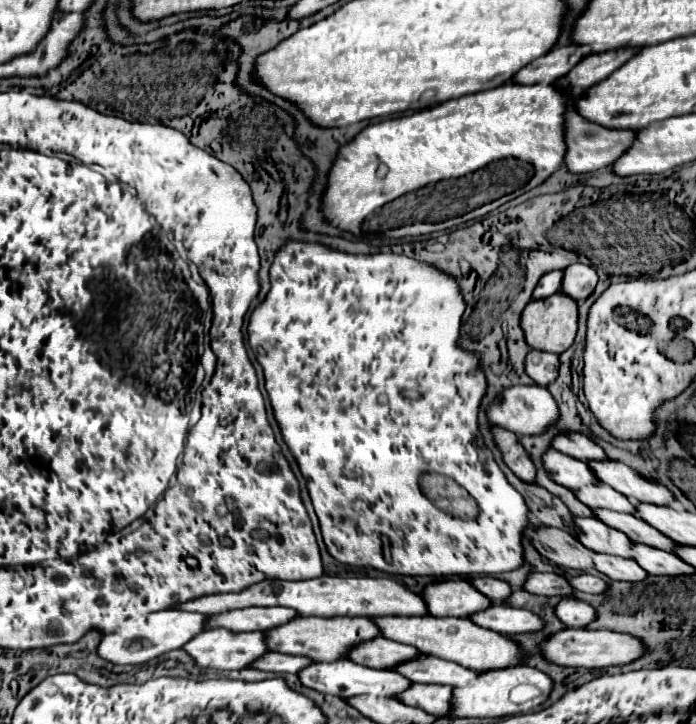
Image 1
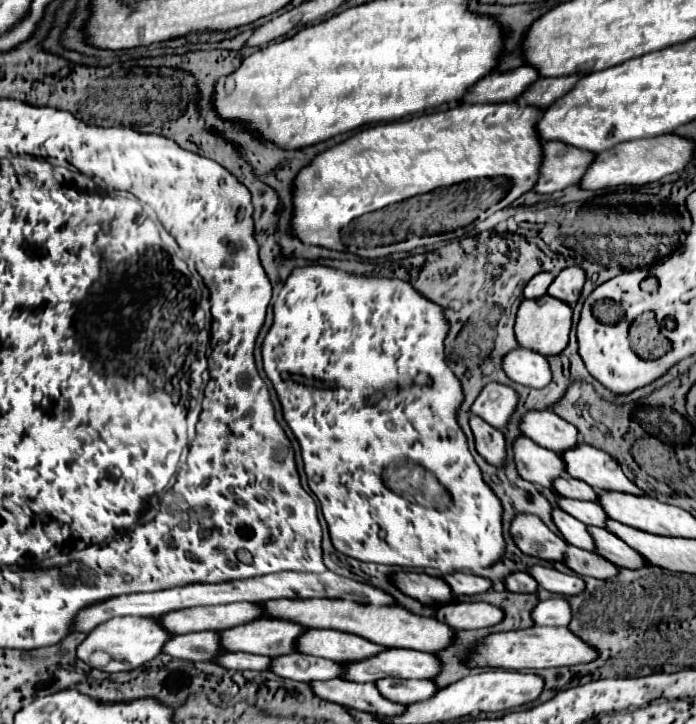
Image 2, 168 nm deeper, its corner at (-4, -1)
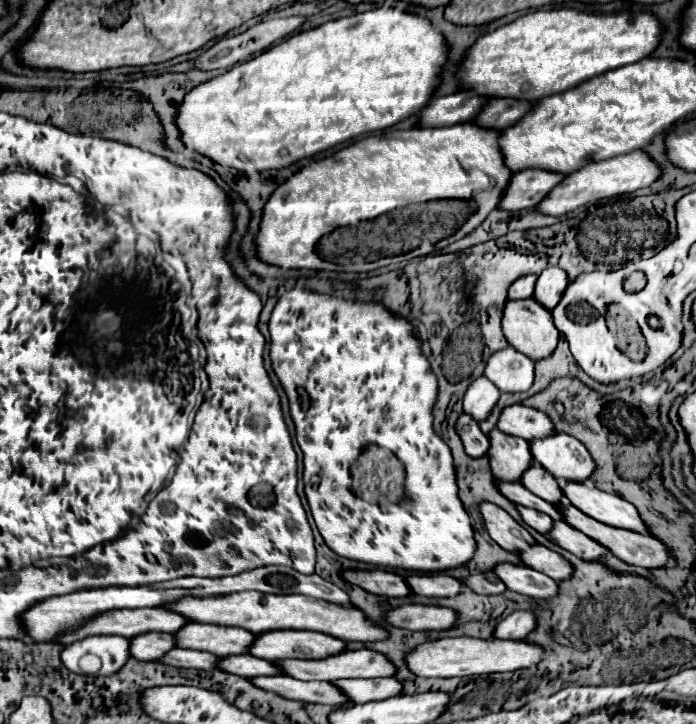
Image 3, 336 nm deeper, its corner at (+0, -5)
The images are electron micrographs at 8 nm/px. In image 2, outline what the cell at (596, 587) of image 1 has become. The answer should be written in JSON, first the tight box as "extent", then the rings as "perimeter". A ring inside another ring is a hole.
{"extent":[528,566,584,596],"perimeter":[[[530,566],[528,574],[536,580],[538,588],[544,588],[552,594],[562,594],[562,596],[574,596],[580,594],[584,588],[582,578],[578,578],[576,574],[564,574],[558,572],[556,568],[548,568],[548,566]]]}

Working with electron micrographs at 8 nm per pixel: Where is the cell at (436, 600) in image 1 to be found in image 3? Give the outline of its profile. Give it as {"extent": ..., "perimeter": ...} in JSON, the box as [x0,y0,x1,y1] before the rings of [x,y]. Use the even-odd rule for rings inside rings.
{"extent":[342,568,412,598],"perimeter":[[[372,568],[372,570],[346,570],[342,572],[342,578],[350,584],[356,584],[364,588],[366,592],[378,594],[378,596],[388,596],[388,598],[404,598],[412,596],[412,590],[404,576],[382,570],[382,568]]]}

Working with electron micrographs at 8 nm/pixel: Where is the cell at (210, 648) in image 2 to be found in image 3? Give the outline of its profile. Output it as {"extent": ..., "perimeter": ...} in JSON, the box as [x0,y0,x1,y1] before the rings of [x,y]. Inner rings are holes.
{"extent":[130,632,176,660],"perimeter":[[[148,632],[146,636],[132,638],[130,654],[138,660],[160,660],[172,648],[176,648],[176,638],[172,634],[162,632]]]}

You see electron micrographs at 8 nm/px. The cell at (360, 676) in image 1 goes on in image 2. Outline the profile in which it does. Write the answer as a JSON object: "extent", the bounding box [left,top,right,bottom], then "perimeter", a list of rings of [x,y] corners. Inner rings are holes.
{"extent":[270,652,342,682],"perimeter":[[[294,652],[290,656],[276,656],[272,660],[274,660],[274,664],[270,664],[270,672],[278,674],[282,678],[298,680],[298,682],[330,680],[330,678],[338,678],[342,674],[342,666],[338,662],[298,654],[298,652]]]}

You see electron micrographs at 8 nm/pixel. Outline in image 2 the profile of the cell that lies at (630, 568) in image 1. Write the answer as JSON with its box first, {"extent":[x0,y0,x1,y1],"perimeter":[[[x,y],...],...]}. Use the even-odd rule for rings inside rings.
{"extent":[562,544,618,578],"perimeter":[[[568,544],[564,556],[562,556],[562,562],[574,570],[578,576],[592,576],[592,578],[610,578],[610,576],[616,576],[618,574],[618,568],[600,558],[598,554],[594,552],[588,552],[588,550],[582,550],[582,548],[574,548],[572,544]]]}

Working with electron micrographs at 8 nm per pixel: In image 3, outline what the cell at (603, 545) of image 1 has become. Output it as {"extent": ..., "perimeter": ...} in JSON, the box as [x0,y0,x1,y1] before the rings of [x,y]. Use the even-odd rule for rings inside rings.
{"extent":[518,506,554,534],"perimeter":[[[518,506],[518,512],[522,514],[522,518],[524,518],[524,522],[528,526],[532,526],[534,530],[538,530],[542,534],[548,534],[552,530],[552,526],[554,526],[554,520],[548,514],[542,514],[538,510],[532,510],[532,508],[526,508],[526,506]]]}

